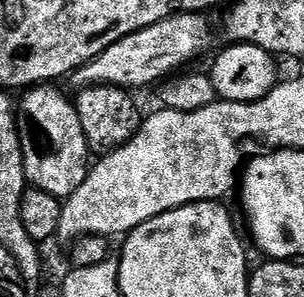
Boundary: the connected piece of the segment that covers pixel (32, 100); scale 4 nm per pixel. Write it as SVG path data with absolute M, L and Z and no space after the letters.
M49 83L31 86L21 96L21 115L25 119L27 116L50 143L50 152L41 152L30 146L23 147L24 174L29 187L39 188L59 198L71 196L76 190L80 190L80 186L84 186L84 178L92 167L92 153L84 138L84 126L80 126L77 103L71 97L69 100L58 86L51 86Z

